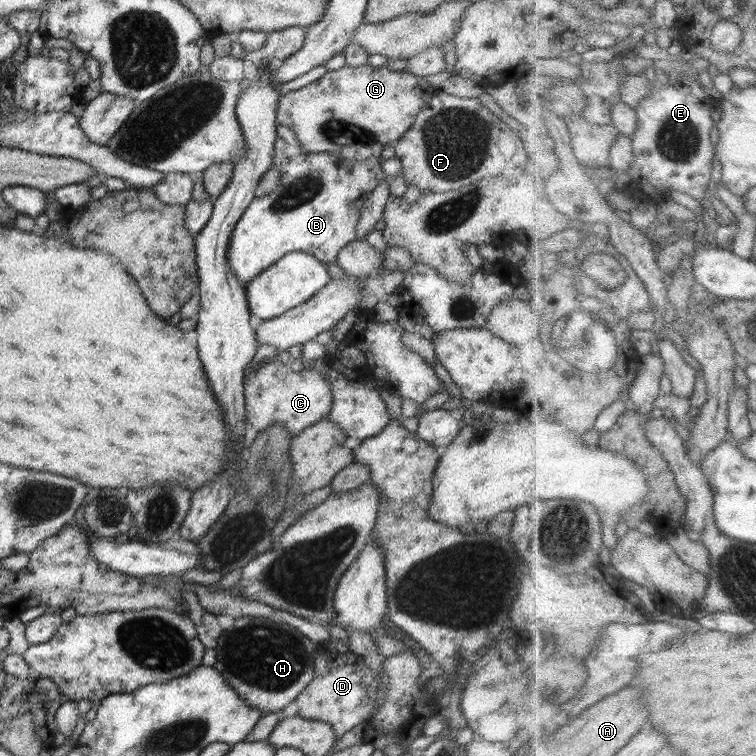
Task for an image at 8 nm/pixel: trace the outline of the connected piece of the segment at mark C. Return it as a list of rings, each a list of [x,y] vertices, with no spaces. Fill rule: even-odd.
[[[284,358],[270,360],[264,364],[258,372],[245,374],[244,381],[245,388],[245,420],[246,420],[246,434],[250,436],[250,440],[254,440],[256,434],[268,426],[274,424],[283,425],[288,429],[290,435],[298,435],[302,430],[320,422],[324,419],[332,408],[332,389],[328,379],[324,377],[324,373],[320,373],[318,369],[303,369],[298,372],[291,369]]]

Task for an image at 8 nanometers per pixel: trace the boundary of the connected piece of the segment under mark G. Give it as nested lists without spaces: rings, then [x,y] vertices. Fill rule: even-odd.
[[[368,63],[359,67],[351,67],[344,65],[336,71],[327,71],[320,79],[300,88],[296,91],[290,91],[284,95],[280,95],[277,104],[277,124],[288,127],[294,131],[296,138],[299,140],[299,145],[303,151],[308,152],[329,152],[330,154],[339,154],[348,160],[354,162],[355,160],[368,160],[375,155],[380,155],[383,146],[393,144],[412,126],[416,115],[425,107],[429,97],[432,97],[438,92],[441,92],[435,86],[432,86],[425,77],[410,74],[406,70],[404,72],[392,71],[385,66],[370,66]]]

